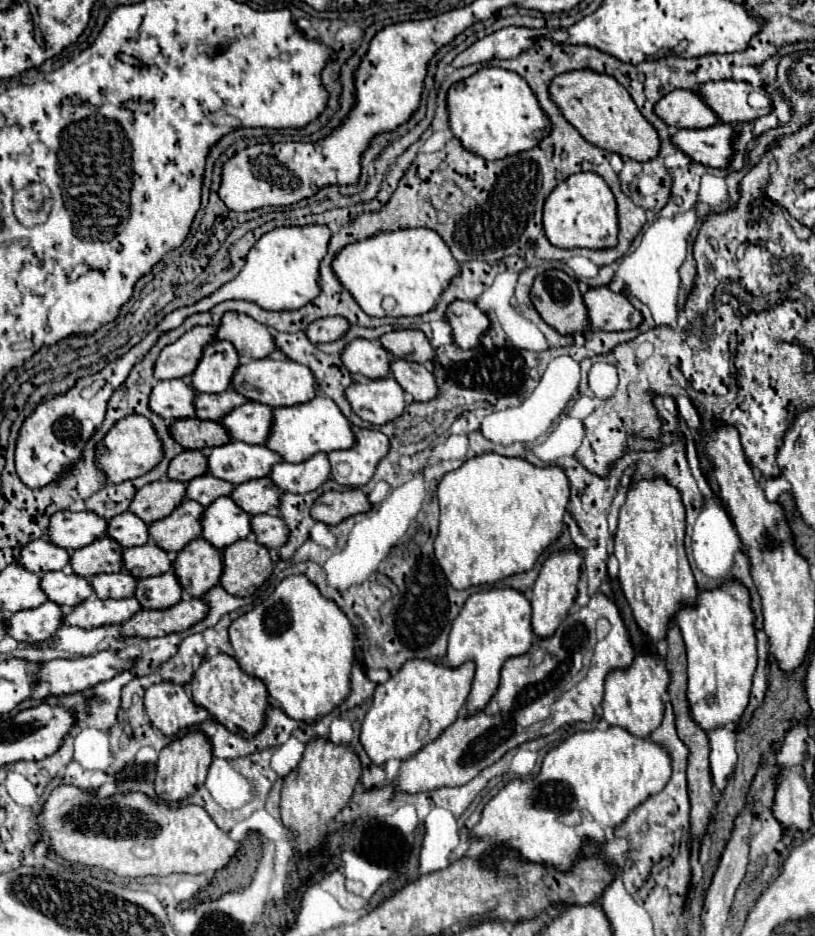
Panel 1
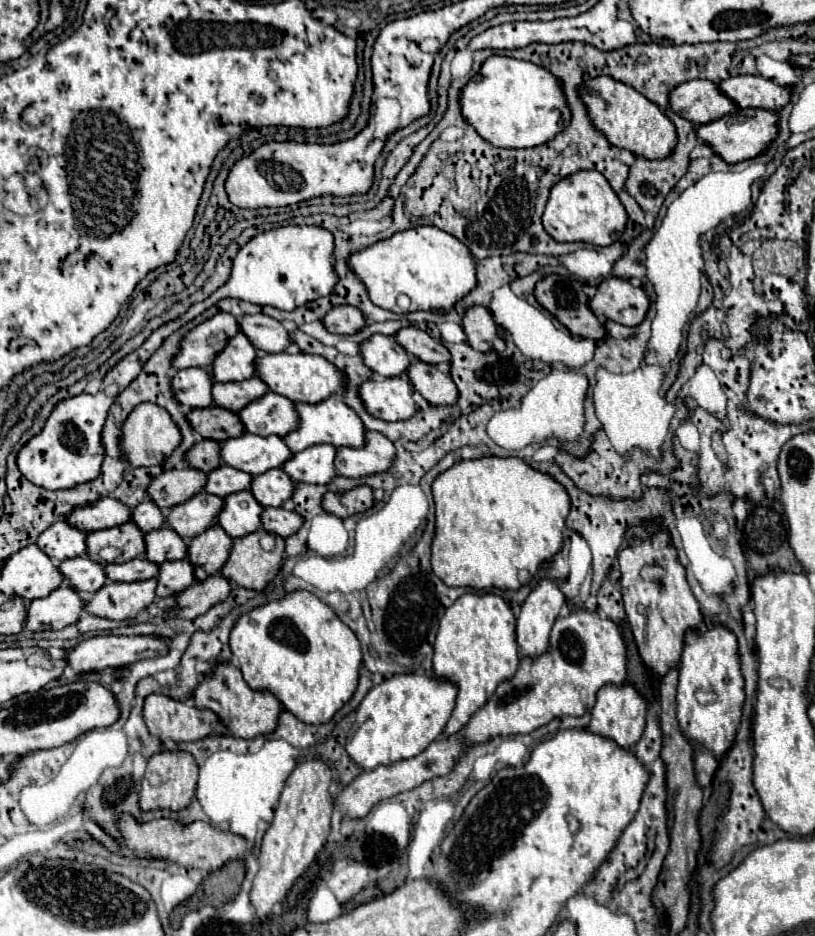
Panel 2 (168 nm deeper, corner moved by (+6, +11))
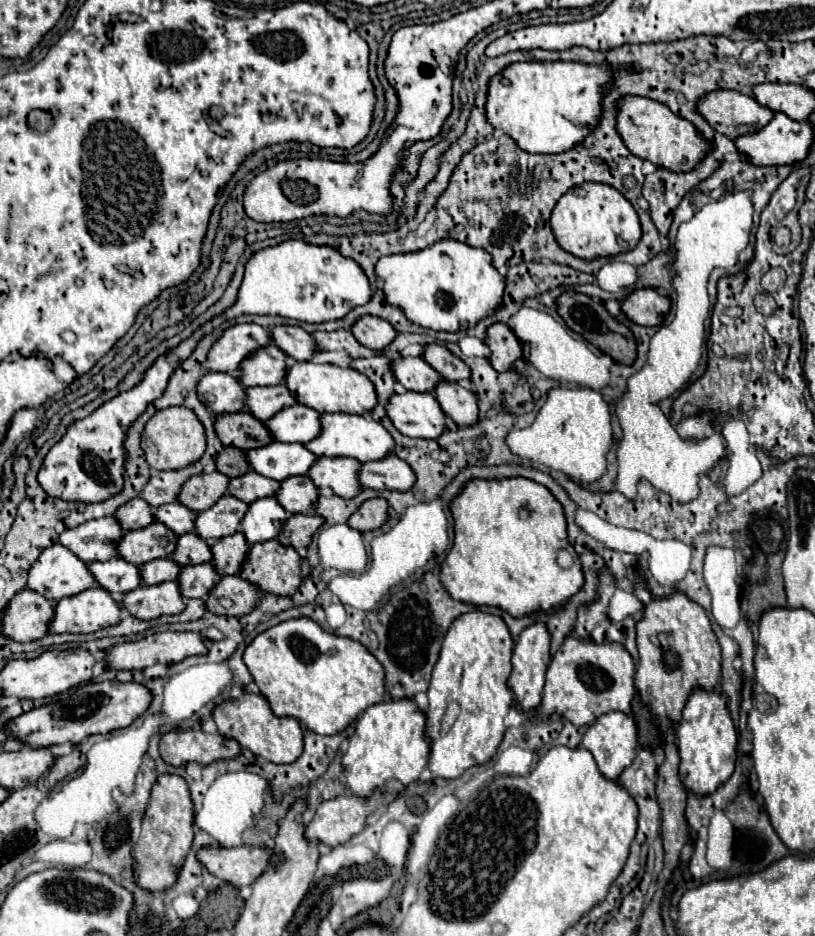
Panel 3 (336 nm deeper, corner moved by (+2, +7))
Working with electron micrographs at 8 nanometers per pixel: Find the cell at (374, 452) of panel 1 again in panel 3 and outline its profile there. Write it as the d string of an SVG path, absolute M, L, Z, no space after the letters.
M388 454L374 462L360 464L358 480L372 490L410 490L414 484L412 468L396 454Z

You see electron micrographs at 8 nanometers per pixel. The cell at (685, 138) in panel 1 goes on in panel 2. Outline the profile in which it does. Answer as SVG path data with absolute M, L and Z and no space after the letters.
M746 108L746 110L740 110L736 114L728 114L720 120L714 120L710 124L698 126L698 138L704 140L706 144L710 144L712 150L718 156L722 156L728 164L736 164L736 162L750 160L750 158L756 158L762 152L766 152L768 146L778 136L778 122L780 122L780 116L770 112L770 110Z

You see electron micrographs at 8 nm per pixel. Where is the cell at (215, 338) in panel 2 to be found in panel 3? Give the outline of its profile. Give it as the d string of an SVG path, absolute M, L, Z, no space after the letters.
M234 324L222 332L222 336L210 348L206 362L202 364L214 372L236 372L240 360L270 342L270 332L258 324Z

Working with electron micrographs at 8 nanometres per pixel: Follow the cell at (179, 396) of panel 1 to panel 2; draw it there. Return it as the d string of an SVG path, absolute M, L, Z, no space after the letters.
M184 368L172 378L172 388L180 404L190 408L212 406L212 374L204 368Z

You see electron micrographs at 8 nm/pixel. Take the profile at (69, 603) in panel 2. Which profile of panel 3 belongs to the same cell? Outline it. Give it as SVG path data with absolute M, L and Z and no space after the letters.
M92 586L80 594L66 596L54 604L54 616L48 624L50 634L96 632L102 626L118 624L120 604L100 586Z

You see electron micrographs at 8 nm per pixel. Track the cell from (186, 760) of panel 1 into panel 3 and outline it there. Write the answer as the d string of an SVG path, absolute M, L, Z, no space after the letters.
M160 774L152 786L150 802L142 820L142 832L136 844L138 884L146 890L164 890L176 882L176 866L182 864L194 838L194 802L188 784L178 774Z

